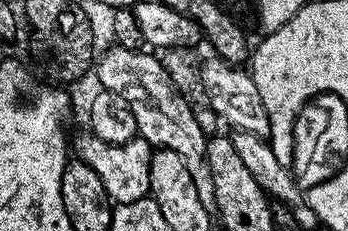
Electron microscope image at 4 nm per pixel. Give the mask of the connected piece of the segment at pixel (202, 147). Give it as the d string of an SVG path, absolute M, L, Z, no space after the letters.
M113 45L104 55L99 55L94 66L94 75L105 90L121 94L130 104L136 121L136 132L153 148L178 152L186 162L188 171L196 183L202 206L210 215L215 215L217 200L214 197L214 180L211 179L209 162L206 160L207 133L201 128L195 108L177 91L164 70L161 59L155 53L146 54L143 49L131 50Z

